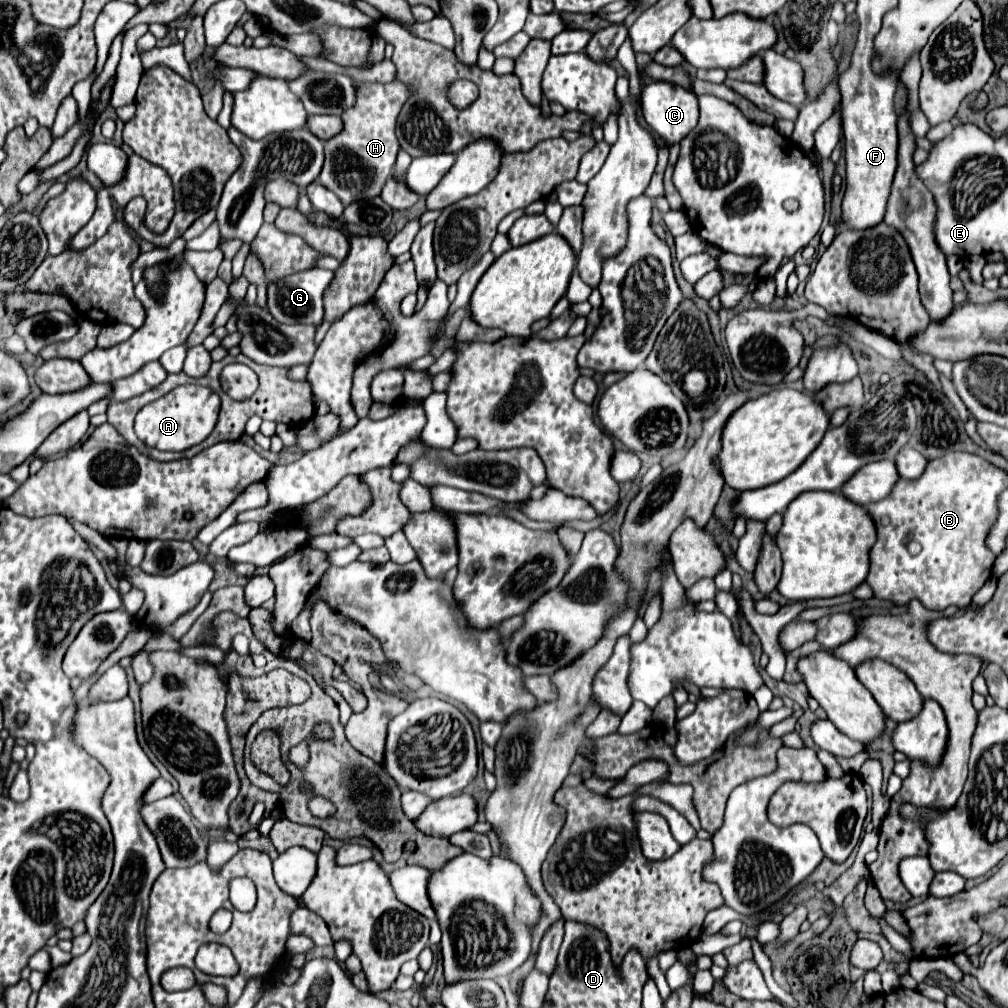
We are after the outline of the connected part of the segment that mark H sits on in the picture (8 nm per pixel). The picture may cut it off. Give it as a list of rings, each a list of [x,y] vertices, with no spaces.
[[[400,82],[358,86],[358,92],[360,96],[356,104],[342,116],[344,130],[340,136],[324,142],[326,160],[318,176],[318,182],[332,190],[346,206],[356,200],[378,196],[384,180],[392,174],[392,166],[400,148],[394,134],[396,116],[406,102],[406,96],[410,96],[410,90]]]

